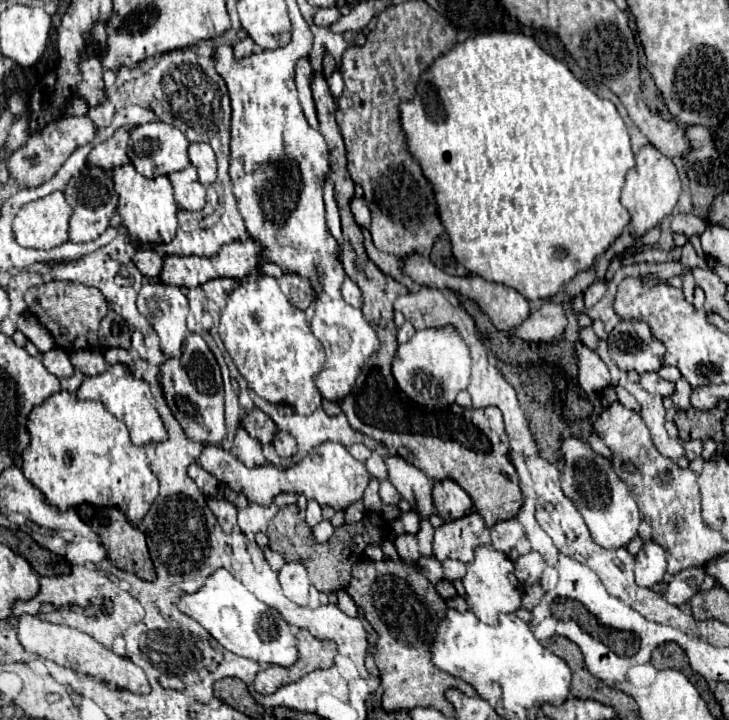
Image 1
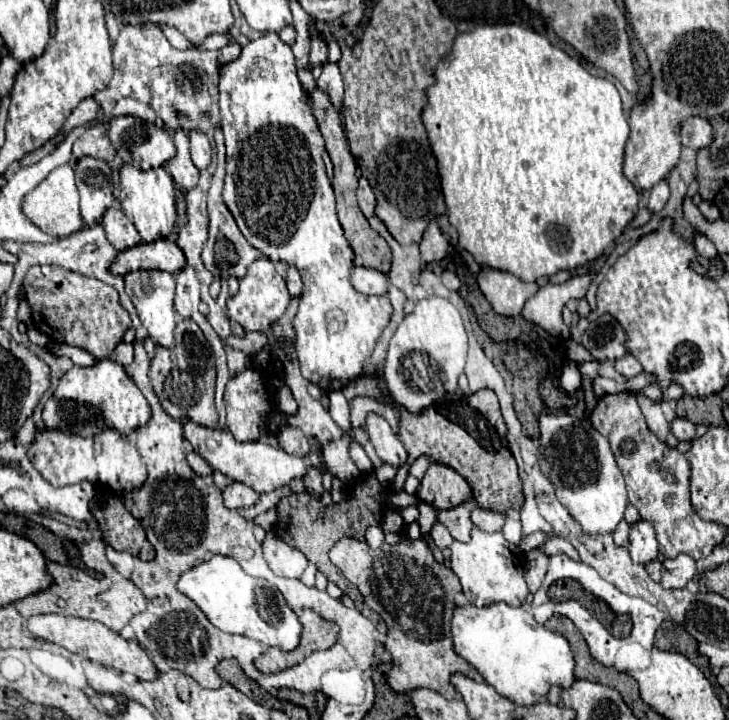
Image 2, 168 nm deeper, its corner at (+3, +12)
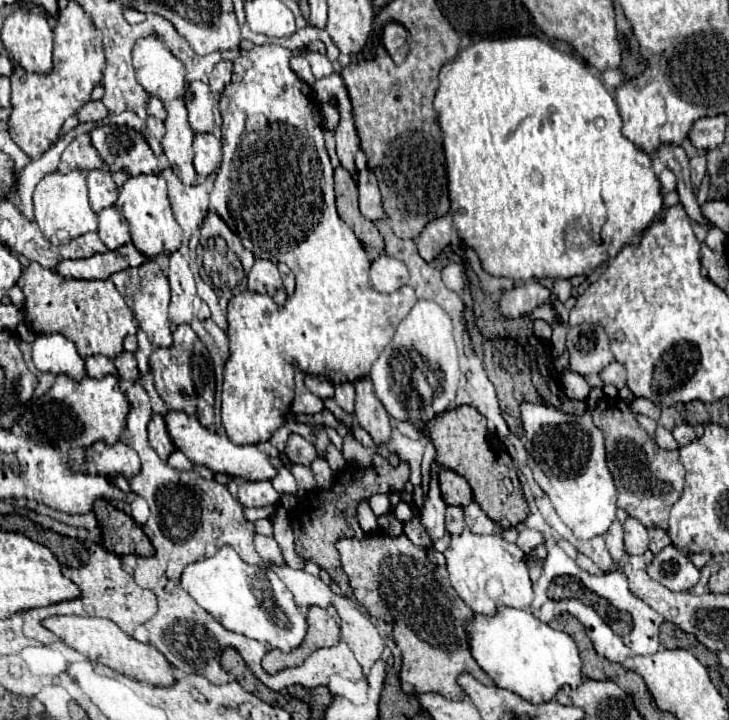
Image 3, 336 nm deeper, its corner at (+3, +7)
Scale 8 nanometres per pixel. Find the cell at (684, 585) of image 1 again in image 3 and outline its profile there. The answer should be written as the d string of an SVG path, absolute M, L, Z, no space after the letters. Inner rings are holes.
M673 545L655 555L647 573L669 591L689 591L699 581L699 569Z

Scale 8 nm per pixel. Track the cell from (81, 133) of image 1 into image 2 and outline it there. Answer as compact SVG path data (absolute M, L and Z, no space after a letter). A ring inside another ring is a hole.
M85 98L83 102L79 102L75 106L75 110L67 118L67 122L65 122L65 126L63 126L61 132L69 134L75 126L85 126L85 124L93 122L97 118L97 112L99 112L99 104L95 102L95 98Z

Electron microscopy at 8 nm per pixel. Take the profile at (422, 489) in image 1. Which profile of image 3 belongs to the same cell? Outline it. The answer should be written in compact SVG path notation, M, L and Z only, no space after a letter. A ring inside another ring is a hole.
M369 379L355 381L357 401L355 401L355 417L359 425L373 437L375 445L383 445L391 441L391 419L381 401L373 393L373 385Z

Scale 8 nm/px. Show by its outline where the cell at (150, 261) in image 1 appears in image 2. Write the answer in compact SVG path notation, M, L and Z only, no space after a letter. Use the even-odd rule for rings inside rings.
M107 208L99 224L103 224L107 240L117 250L125 250L125 248L141 244L141 236L135 230L133 222L129 222L127 216L119 208Z

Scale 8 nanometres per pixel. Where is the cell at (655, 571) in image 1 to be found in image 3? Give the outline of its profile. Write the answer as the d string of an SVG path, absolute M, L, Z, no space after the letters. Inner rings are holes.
M627 517L623 523L625 529L625 549L629 555L643 555L649 549L649 535L647 529L641 525L641 521Z

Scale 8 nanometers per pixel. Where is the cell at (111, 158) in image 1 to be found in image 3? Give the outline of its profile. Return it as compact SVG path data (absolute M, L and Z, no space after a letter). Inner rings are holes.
M87 133L75 137L67 149L61 155L61 165L58 171L66 173L73 169L103 169L105 161L103 157L97 153L97 149L91 143L91 137Z

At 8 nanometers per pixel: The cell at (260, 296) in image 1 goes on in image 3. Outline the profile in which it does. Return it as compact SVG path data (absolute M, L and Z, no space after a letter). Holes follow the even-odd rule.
M257 259L247 277L249 277L247 289L251 293L261 293L261 295L273 297L279 289L283 289L277 265L267 259Z

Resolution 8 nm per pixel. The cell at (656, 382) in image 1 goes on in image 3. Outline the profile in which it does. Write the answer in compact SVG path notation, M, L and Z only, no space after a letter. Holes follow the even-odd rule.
M613 361L611 365L607 365L599 375L601 375L601 379L603 379L605 385L615 385L617 389L625 387L625 383L627 383L627 371L617 361Z

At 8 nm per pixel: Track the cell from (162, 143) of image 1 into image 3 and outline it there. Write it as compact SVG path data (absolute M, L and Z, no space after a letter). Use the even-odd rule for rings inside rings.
M97 127L91 131L91 141L111 171L157 173L157 155L145 137L131 127Z

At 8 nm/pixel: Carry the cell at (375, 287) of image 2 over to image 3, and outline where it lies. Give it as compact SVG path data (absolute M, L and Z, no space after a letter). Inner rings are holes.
M381 255L379 259L371 263L369 281L371 281L371 287L379 293L393 293L399 287L407 285L409 273L407 273L407 267L399 259Z

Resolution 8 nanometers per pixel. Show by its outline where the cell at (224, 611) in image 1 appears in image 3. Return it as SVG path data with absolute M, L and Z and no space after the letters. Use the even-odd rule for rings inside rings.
M229 545L221 547L213 557L187 565L181 575L181 587L225 629L261 643L269 643L283 653L299 647L307 633L305 615L299 611L293 595L273 573L273 569L245 565L245 561L241 561Z

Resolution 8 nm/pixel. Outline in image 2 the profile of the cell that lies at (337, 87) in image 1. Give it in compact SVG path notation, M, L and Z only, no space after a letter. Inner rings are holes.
M323 64L323 72L321 76L317 78L317 88L323 90L325 94L329 94L329 100L331 104L335 106L337 112L341 112L341 100L343 100L343 80L341 80L341 74L339 74L339 68L337 64Z

